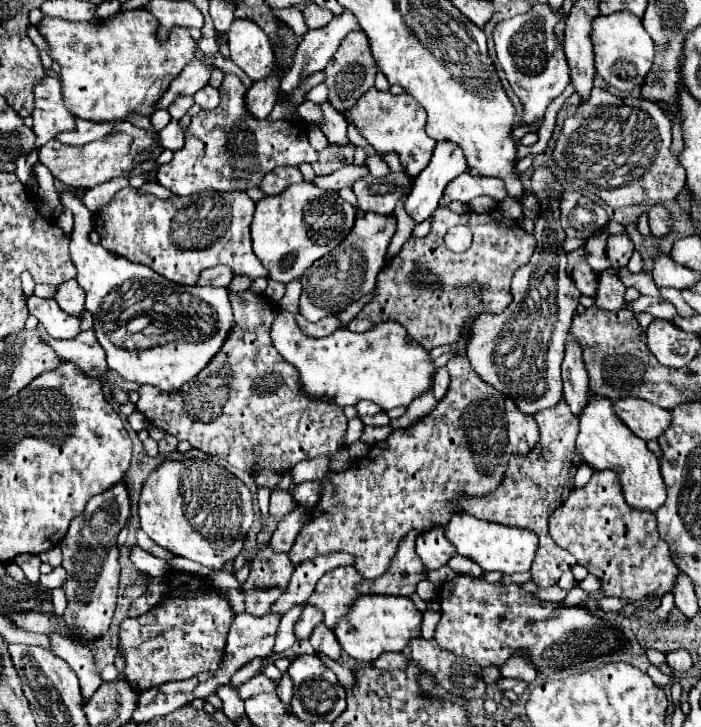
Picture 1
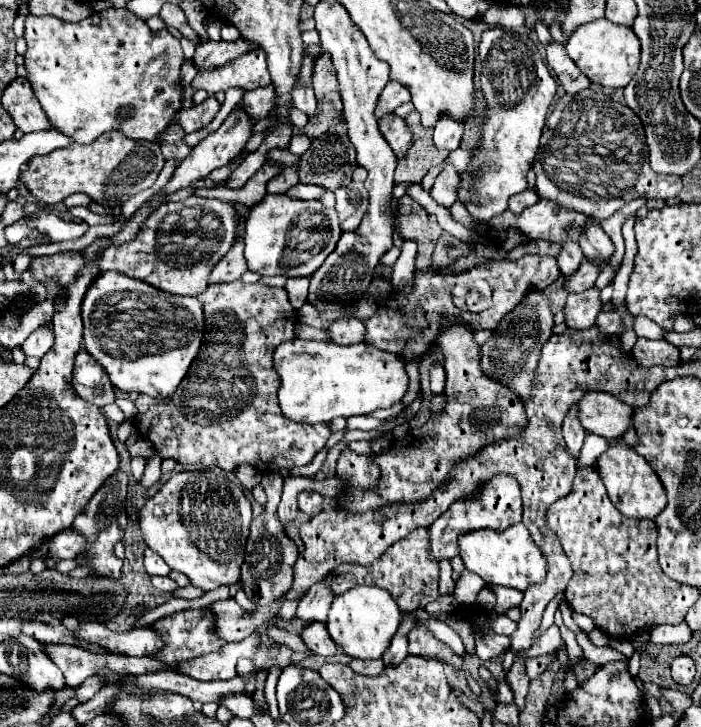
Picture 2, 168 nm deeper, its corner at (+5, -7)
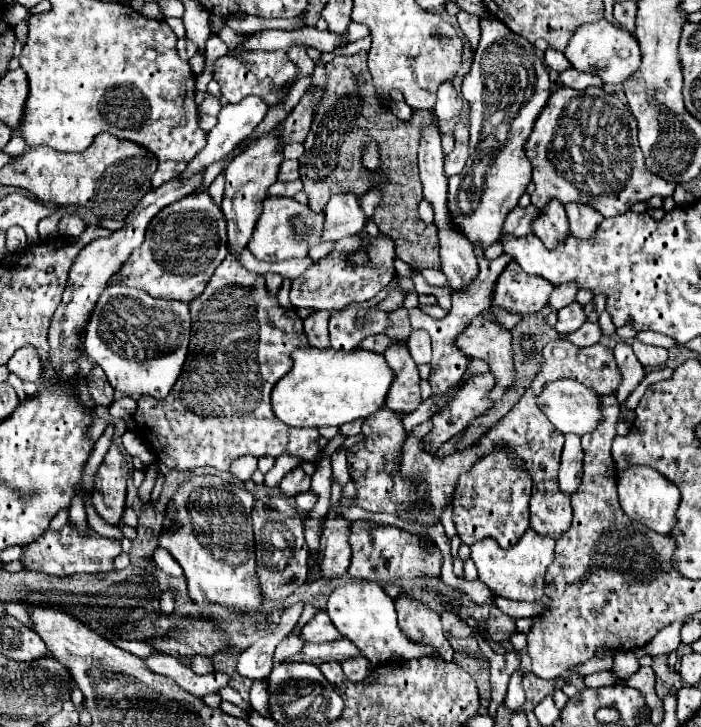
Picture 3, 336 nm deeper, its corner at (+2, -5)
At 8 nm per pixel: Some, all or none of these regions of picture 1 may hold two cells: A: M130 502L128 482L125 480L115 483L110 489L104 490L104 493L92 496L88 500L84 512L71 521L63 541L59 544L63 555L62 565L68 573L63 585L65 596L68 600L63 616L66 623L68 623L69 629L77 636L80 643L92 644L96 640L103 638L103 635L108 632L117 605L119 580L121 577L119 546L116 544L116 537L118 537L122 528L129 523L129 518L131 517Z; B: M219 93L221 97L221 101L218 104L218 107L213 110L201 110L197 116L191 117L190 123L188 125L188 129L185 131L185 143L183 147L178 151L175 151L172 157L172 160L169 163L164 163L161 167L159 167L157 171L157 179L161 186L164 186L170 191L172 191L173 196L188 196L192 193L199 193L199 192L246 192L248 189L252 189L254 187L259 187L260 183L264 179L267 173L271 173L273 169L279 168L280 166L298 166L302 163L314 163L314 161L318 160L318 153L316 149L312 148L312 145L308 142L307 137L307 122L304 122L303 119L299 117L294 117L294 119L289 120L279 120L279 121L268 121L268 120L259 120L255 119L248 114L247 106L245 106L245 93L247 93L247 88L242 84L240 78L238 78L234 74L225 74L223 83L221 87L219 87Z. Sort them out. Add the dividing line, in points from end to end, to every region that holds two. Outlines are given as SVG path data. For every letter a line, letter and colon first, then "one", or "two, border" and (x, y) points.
A: one
B: one

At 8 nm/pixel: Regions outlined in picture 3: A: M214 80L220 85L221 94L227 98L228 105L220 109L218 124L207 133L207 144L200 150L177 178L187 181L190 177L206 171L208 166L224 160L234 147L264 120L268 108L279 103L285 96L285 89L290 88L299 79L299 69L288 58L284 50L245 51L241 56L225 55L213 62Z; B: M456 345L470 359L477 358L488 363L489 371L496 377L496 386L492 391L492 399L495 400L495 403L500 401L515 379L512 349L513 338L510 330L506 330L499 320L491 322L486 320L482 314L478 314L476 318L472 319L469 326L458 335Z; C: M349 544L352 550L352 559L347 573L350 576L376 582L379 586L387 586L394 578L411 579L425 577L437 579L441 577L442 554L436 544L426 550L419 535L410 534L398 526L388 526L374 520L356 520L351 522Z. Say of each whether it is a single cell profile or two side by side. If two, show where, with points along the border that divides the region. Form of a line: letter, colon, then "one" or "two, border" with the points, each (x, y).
A: two, border (229, 104), (236, 103), (244, 97), (253, 94), (257, 95), (269, 107)
B: one
C: one

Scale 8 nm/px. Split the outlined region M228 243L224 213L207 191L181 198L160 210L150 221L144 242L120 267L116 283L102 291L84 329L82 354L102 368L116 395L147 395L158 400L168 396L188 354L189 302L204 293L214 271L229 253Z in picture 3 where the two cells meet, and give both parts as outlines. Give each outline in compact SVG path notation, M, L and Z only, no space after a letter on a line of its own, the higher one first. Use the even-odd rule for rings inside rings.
M207 191L181 198L160 210L147 226L145 240L120 267L116 282L146 292L151 298L162 301L178 301L185 304L201 296L213 278L222 259L229 253L227 227L221 207L216 206Z
M116 282L105 287L89 315L82 354L102 368L116 395L147 395L162 400L186 361L190 329L189 304L154 299L142 290Z

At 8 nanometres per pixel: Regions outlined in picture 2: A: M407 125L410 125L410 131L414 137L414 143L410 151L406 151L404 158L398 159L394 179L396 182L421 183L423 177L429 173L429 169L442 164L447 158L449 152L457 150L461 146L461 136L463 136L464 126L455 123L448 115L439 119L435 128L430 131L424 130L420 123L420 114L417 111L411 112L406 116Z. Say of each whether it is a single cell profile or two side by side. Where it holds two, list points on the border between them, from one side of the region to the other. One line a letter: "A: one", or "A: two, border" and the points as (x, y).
A: two, border (433, 130), (431, 139), (434, 147), (437, 150), (448, 152)

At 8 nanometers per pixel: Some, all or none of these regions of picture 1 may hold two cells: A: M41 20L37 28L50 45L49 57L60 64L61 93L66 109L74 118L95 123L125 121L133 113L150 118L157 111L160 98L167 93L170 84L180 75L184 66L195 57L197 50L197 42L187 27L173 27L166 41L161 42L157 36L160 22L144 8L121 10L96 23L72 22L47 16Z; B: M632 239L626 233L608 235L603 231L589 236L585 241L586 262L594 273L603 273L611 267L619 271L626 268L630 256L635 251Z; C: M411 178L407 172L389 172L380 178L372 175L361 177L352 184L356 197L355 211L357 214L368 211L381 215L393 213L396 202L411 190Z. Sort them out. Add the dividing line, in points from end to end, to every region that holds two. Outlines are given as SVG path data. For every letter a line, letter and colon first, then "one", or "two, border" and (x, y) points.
A: one
B: two, border (609, 235), (605, 241), (605, 256), (612, 266)
C: one

